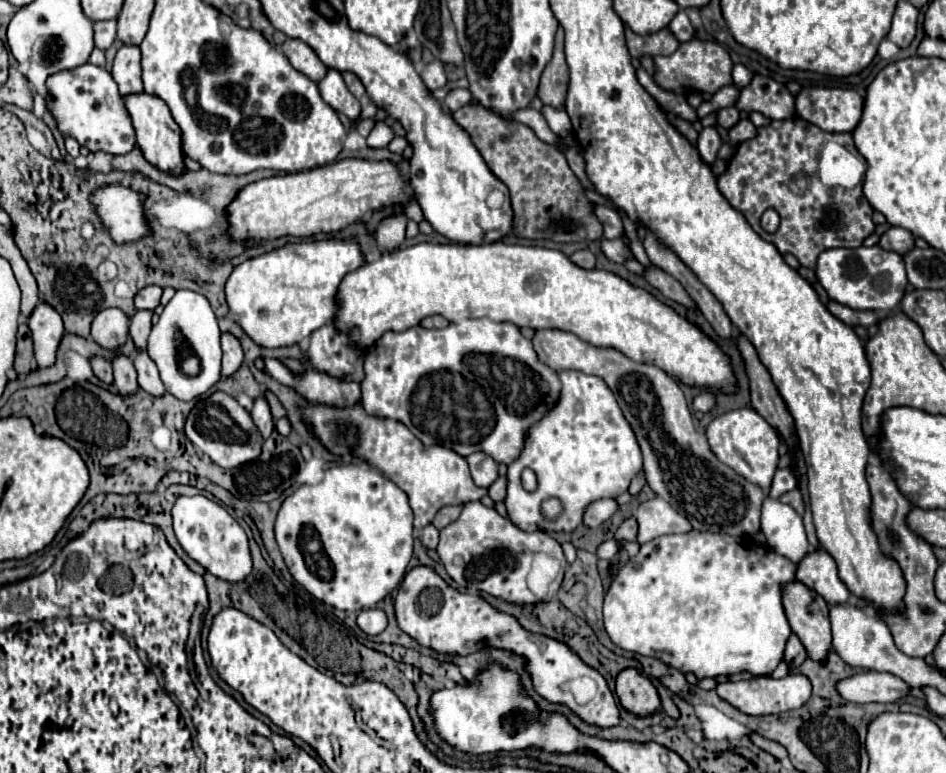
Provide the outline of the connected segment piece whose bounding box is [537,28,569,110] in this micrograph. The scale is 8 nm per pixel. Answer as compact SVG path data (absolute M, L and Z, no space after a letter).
M559 28L555 34L553 58L541 74L541 84L539 84L537 96L543 100L545 106L565 110L567 86L569 86L569 70L567 70L567 62L565 62L565 54L563 54L563 30Z

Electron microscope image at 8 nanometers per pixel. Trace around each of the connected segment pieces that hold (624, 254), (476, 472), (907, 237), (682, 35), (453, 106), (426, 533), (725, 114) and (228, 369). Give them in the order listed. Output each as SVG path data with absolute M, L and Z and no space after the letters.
M619 238L619 240L613 240L613 242L601 240L601 250L603 250L603 254L605 254L609 260L619 262L619 264L627 262L629 258L633 258L633 254L629 252L629 246L627 246L621 238Z
M475 452L467 458L469 468L471 468L471 478L477 486L489 488L495 480L497 480L497 462L493 458L489 458L483 452Z
M891 226L891 228L881 236L879 246L885 248L885 250L893 250L893 252L899 252L899 254L907 254L909 250L915 248L915 238L913 238L913 234L911 234L909 230Z
M679 10L677 16L669 22L669 32L679 40L679 42L687 42L693 38L693 26L685 14L685 10Z
M463 88L451 90L447 94L447 98L443 100L443 104L449 108L449 112L455 112L455 110L459 110L461 106L465 106L469 102L471 102L471 92L469 90L463 90Z
M427 524L427 526L423 528L423 538L421 538L421 542L423 542L425 548L435 548L437 542L439 542L439 530L437 530L433 524Z
M721 108L717 114L717 122L721 128L731 130L739 122L739 110L737 108Z
M225 332L221 336L221 346L223 346L223 370L221 370L221 376L227 378L243 364L243 350L241 350L239 340L229 332Z

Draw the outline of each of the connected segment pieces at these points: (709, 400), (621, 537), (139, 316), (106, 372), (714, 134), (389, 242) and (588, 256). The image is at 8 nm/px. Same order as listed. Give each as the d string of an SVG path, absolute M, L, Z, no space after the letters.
M703 391L703 395L698 395L697 398L693 400L694 411L709 412L715 404L715 394L712 391Z
M633 516L625 518L619 524L619 528L615 530L615 538L617 538L617 544L619 544L619 552L623 552L623 546L637 538L637 520Z
M137 310L137 314L131 318L129 324L129 334L137 346L137 350L145 350L147 348L147 336L151 330L151 310Z
M93 356L91 360L91 366L93 366L93 372L99 380L103 380L105 384L111 384L113 382L113 372L111 372L111 362L105 360L105 358L99 358L99 356Z
M703 128L701 134L699 134L699 140L697 140L697 150L699 150L699 156L701 160L711 166L717 158L717 152L721 148L721 136L715 128Z
M395 214L379 222L375 238L381 252L391 252L405 240L405 224L407 224L405 214Z
M577 250L571 260L581 268L595 268L595 256L589 250Z

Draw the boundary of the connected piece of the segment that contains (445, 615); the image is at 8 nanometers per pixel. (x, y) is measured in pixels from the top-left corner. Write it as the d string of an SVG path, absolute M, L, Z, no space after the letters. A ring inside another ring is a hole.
M417 566L405 574L405 580L401 582L399 594L395 598L395 616L403 632L415 638L421 646L427 646L437 652L471 654L483 646L517 652L527 658L529 662L527 668L529 668L529 674L533 676L533 686L545 700L567 704L575 714L579 714L579 718L583 718L589 724L597 724L605 728L605 726L617 726L621 722L619 708L615 704L615 698L605 678L597 670L587 666L567 644L547 638L543 634L525 630L517 622L517 618L493 608L481 596L471 596L455 590L429 566ZM581 676L589 676L597 680L597 694L587 704L577 704L573 694L561 688L561 684Z

